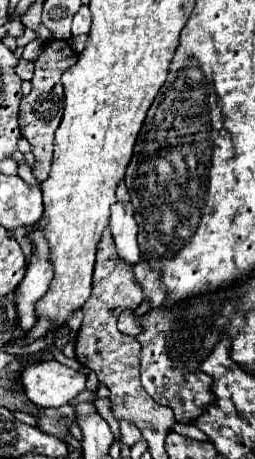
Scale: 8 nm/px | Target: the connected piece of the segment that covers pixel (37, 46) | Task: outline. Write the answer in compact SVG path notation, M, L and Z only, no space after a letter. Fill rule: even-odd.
M35 39L34 41L31 41L30 43L28 43L28 45L26 45L22 53L22 58L27 61L34 62L39 57L42 49L43 43L38 39Z

